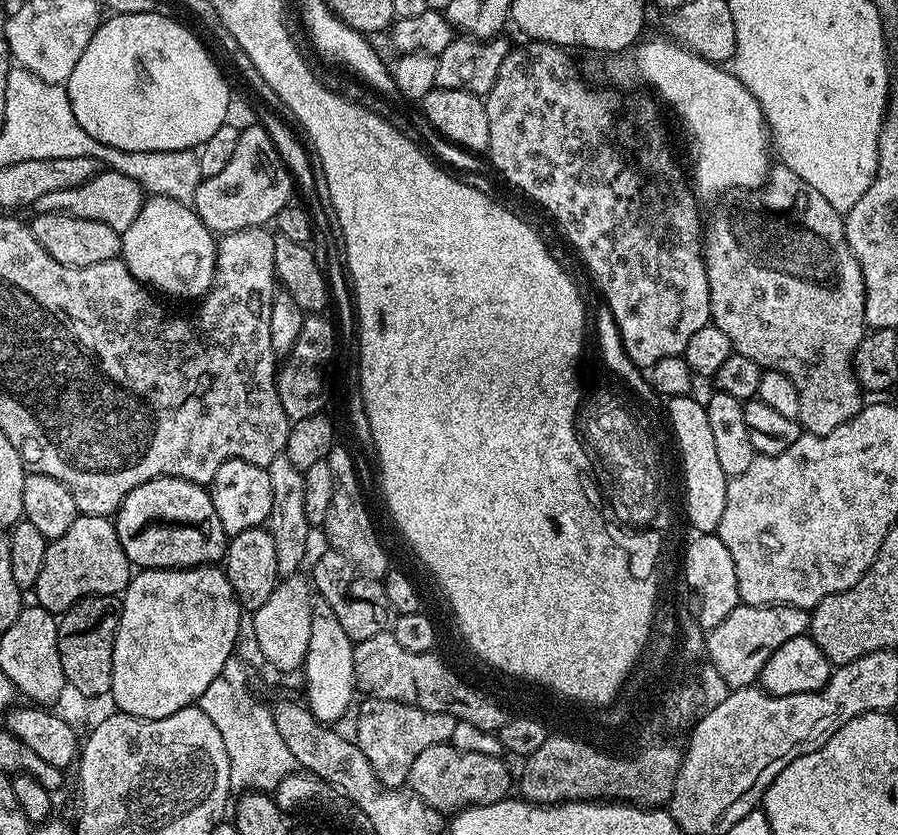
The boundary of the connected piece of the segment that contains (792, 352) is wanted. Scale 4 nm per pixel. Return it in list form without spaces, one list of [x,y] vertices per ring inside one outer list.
[[[783,166],[773,167],[768,173],[768,179],[764,181],[762,187],[755,190],[745,191],[737,200],[732,200],[729,204],[721,203],[716,213],[712,216],[712,221],[707,221],[706,233],[704,236],[704,265],[708,275],[708,285],[710,286],[710,306],[712,307],[711,323],[715,324],[726,338],[730,338],[733,352],[742,354],[750,358],[750,362],[758,362],[762,370],[769,372],[781,372],[798,386],[798,414],[800,415],[801,429],[809,436],[825,436],[830,434],[830,430],[838,430],[842,422],[854,418],[859,414],[862,407],[862,389],[856,381],[856,372],[852,369],[852,359],[866,334],[864,322],[864,307],[866,306],[866,294],[864,293],[864,279],[862,278],[862,266],[858,266],[858,260],[850,250],[846,242],[846,230],[844,229],[844,216],[814,186],[806,186],[794,170]]]

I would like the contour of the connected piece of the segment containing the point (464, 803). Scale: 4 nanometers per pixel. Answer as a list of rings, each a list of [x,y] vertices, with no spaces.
[[[451,742],[430,746],[427,750],[422,750],[422,754],[418,754],[418,758],[414,758],[414,766],[410,766],[408,784],[412,791],[419,792],[433,809],[439,810],[441,813],[443,813],[442,811],[451,813],[453,810],[471,808],[473,804],[493,804],[505,799],[511,793],[508,791],[511,788],[513,791],[514,788],[514,772],[512,776],[506,761],[504,756],[474,754],[474,750],[458,750]]]

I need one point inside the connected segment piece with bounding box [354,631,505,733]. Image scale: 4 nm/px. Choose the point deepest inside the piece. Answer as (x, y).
(384, 671)

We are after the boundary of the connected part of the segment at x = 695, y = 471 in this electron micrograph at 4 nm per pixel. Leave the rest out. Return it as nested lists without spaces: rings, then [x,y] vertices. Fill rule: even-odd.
[[[692,394],[671,397],[666,404],[666,424],[678,453],[679,467],[682,469],[683,515],[688,524],[690,522],[696,527],[697,533],[712,534],[719,529],[722,522],[722,510],[726,507],[726,490],[730,477],[722,474],[704,404],[696,401],[694,397]]]

